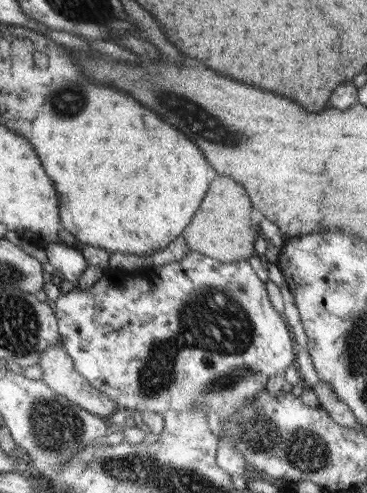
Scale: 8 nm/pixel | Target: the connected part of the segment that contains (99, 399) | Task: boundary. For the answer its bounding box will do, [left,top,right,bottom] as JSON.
[37,344,117,419]

